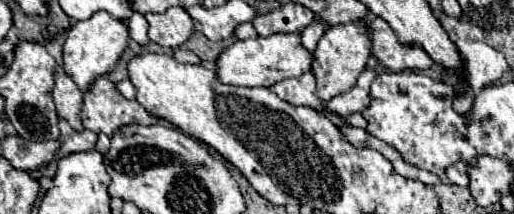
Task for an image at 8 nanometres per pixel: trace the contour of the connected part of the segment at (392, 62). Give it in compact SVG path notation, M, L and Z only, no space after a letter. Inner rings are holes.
M366 18L366 22L362 24L368 28L372 38L372 56L376 56L384 68L392 72L414 70L414 68L428 70L434 64L430 62L430 58L426 58L426 54L422 54L422 50L400 44L386 20Z

